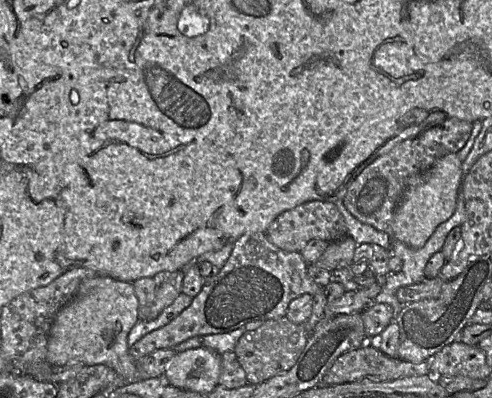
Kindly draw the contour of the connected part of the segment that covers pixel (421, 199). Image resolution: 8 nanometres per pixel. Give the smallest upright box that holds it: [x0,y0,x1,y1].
[392,153,462,248]

